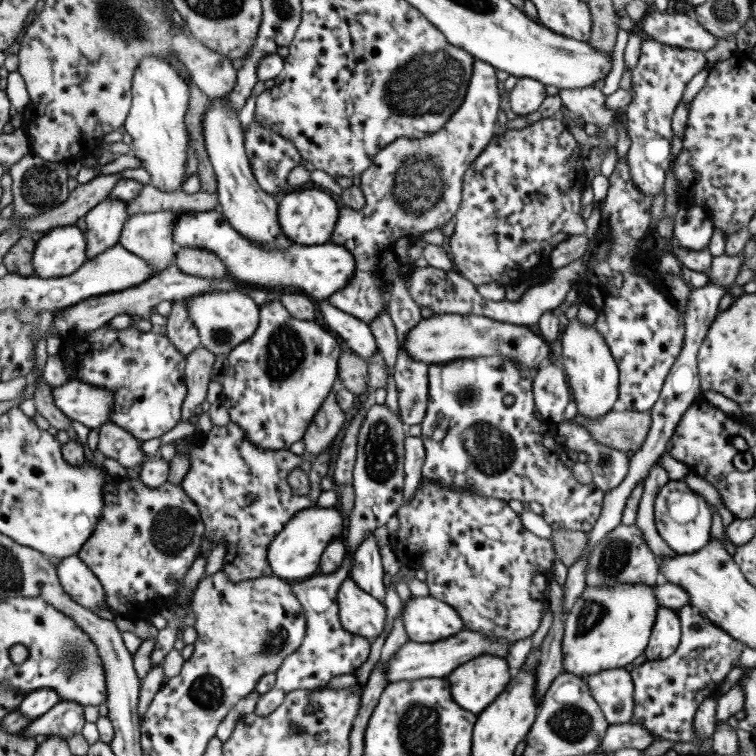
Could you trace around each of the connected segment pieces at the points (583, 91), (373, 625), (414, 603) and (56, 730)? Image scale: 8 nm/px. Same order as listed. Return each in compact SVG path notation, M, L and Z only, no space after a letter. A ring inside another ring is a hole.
M594 85L584 88L560 88L563 106L576 114L583 122L592 122L601 128L610 128L615 121L616 111L606 105L607 95Z
M347 577L337 594L341 625L352 634L371 641L384 632L386 607Z
M411 595L404 606L402 620L410 641L433 643L459 634L465 628L455 608L431 595Z
M60 700L46 714L34 719L26 729L22 729L20 736L22 738L36 738L37 735L42 734L44 737L60 736L64 740L70 740L72 736L82 733L84 723L83 707L71 700Z

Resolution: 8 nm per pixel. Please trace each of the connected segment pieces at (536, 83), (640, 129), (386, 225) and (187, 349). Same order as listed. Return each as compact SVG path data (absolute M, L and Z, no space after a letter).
M519 77L510 91L510 108L517 115L526 115L538 110L546 98L546 85L539 80Z
M644 38L637 65L632 70L632 102L624 108L628 136L631 145L627 152L627 161L634 184L651 199L663 191L666 173L674 156L672 155L671 118L681 103L686 84L700 70L708 67L706 56L698 50L680 48L662 44L650 38Z
M476 59L473 62L473 73L469 82L469 87L467 88L467 93L465 94L465 99L460 105L460 108L450 117L450 120L438 131L424 136L422 138L406 138L402 137L394 142L387 144L386 148L383 148L378 152L374 157L373 163L362 172L356 179L359 187L362 189L364 198L366 199L365 207L362 210L354 210L350 208L342 208L339 210L339 217L330 237L329 242L338 244L342 248L346 248L352 256L354 256L354 279L350 283L346 282L346 286L341 290L338 290L334 293L333 296L330 296L327 300L332 306L338 308L338 311L342 311L348 315L354 316L359 320L362 320L366 325L370 325L374 318L378 318L382 312L388 314L387 303L390 302L391 294L391 284L394 284L394 280L402 280L402 284L406 288L410 288L410 276L414 274L416 270L415 263L409 257L409 249L415 243L418 238L421 238L421 235L428 230L434 230L435 228L440 228L446 224L452 216L457 214L457 210L462 198L462 189L463 189L463 176L466 174L466 171L469 170L471 164L477 159L477 156L484 152L485 148L490 144L490 140L493 139L495 131L497 130L498 122L498 110L500 110L500 95L498 94L498 80L496 78L496 69L487 62Z
M184 299L171 303L172 312L167 317L166 338L180 351L180 354L186 356L201 346L201 337L186 312L187 304L184 303Z

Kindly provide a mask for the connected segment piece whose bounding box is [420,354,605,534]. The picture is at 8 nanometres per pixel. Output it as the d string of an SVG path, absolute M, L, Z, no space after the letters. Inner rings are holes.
M509 356L458 359L430 365L429 402L420 423L425 446L421 482L436 480L448 488L465 488L480 496L500 500L536 500L543 506L543 518L552 530L576 530L588 534L600 516L605 492L593 482L579 483L572 471L560 461L564 446L557 442L554 427L534 417L534 379L536 368L520 368ZM505 396L513 396L512 405L504 405Z

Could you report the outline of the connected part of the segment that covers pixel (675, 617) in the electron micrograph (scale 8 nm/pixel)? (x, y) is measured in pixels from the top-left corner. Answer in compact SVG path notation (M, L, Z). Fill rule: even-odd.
M660 605L649 639L644 651L646 660L665 659L674 653L682 640L678 611Z

